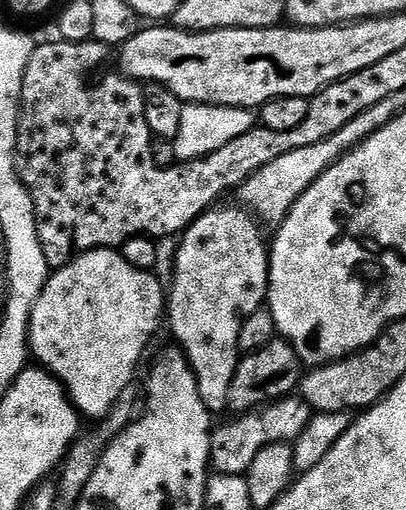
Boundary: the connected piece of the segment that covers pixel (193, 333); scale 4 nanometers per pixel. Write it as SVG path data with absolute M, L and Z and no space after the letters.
M217 205L212 209L205 211L198 217L188 229L180 236L181 244L177 247L177 256L173 259L173 284L167 287L167 327L169 323L169 331L173 334L172 342L184 353L187 361L191 365L191 369L195 373L195 381L199 389L199 397L203 397L203 405L210 413L217 411L225 411L229 406L229 390L231 389L231 377L235 377L235 369L237 363L241 360L242 351L239 349L239 333L243 330L243 321L247 321L247 317L251 317L251 313L255 313L260 307L266 306L267 296L269 294L269 252L270 244L267 242L267 235L261 232L262 224L256 215L244 206L237 207L221 207L225 205Z

